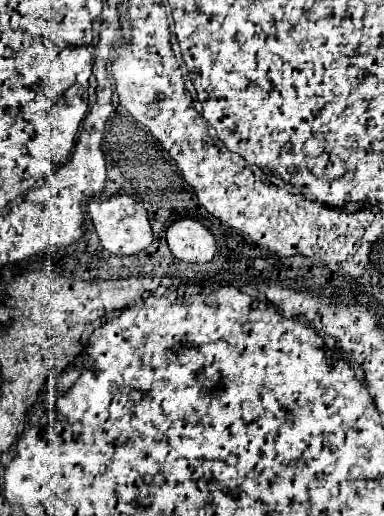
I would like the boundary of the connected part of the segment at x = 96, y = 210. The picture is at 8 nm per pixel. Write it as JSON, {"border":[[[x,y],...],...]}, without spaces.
{"border":[[[128,195],[94,199],[88,203],[88,215],[94,223],[100,245],[110,253],[136,255],[152,243],[152,229],[150,229],[150,221],[146,221],[146,209]]]}

